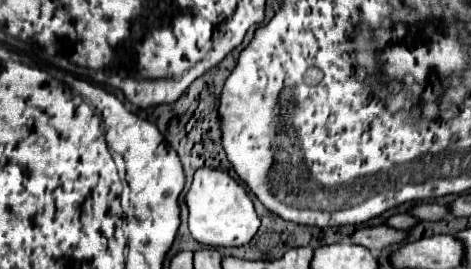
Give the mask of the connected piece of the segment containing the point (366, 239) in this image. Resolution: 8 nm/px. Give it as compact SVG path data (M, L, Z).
M378 224L378 226L366 226L366 228L360 228L352 234L352 242L354 244L360 244L360 246L366 246L370 248L372 252L380 252L392 244L400 244L408 238L410 234L404 232L404 230L396 230L392 226L384 226L384 224Z

